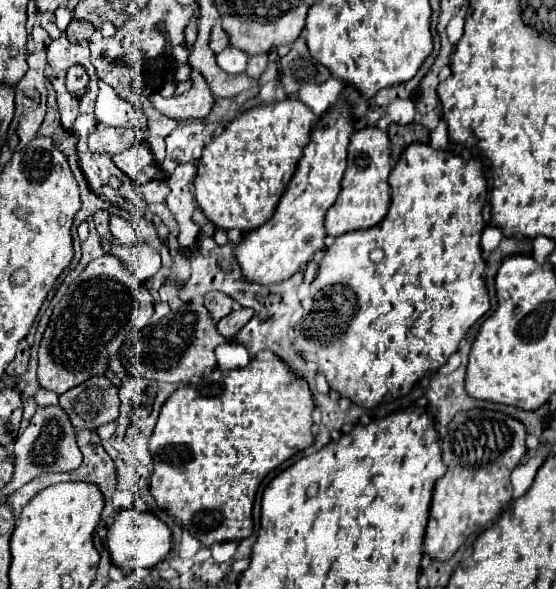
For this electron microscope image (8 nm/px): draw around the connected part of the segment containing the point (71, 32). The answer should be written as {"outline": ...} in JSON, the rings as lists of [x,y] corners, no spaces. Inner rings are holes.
{"outline":[[[72,20],[66,28],[66,36],[70,42],[88,42],[90,36],[94,34],[94,26],[90,26],[90,22],[82,22],[82,20]]]}

